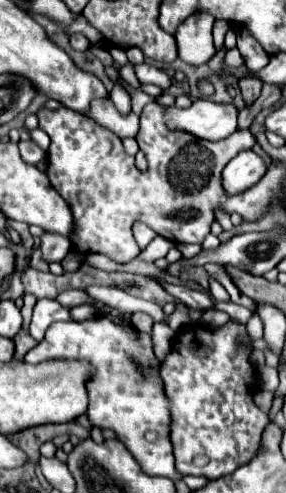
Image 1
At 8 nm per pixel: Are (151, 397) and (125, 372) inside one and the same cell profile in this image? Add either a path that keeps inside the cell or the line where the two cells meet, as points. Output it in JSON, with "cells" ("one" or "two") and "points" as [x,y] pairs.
{"cells":"one","points":[[135,387]]}

